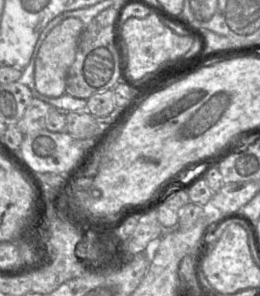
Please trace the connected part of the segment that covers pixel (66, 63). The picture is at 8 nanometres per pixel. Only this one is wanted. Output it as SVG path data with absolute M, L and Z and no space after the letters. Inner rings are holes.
M69 17L56 25L43 41L34 68L37 91L48 97L65 94L67 71L73 63L77 44L85 25Z

